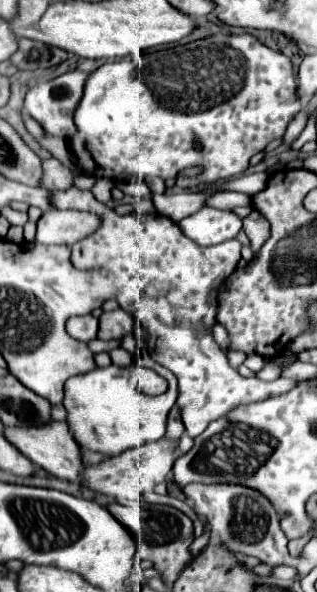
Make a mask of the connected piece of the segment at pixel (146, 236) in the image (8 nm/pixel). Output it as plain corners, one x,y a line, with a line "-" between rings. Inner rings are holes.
77,187
49,193
55,209
77,209
99,215
99,229
71,247
71,263
81,271
107,269
113,273
115,267
115,277
121,283
121,289
115,295
117,303
155,335
157,351
151,357
157,363
163,363
179,379
177,407
181,409
191,439
201,435
201,429
211,421
227,417
235,407
283,395
297,385
293,379
267,383
257,377
247,379
239,375
211,337
217,313
217,289
235,271
241,259
241,243
237,239
213,245
211,249
201,249
183,237
177,223
159,213
119,215
111,207
99,203
91,191
81,191

